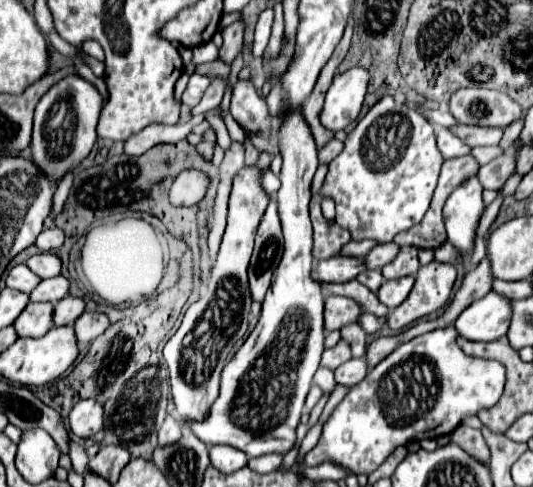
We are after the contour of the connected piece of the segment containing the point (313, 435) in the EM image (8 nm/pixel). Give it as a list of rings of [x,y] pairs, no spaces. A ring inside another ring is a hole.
[[[313,425],[313,427],[307,431],[305,439],[301,441],[301,451],[299,451],[299,457],[297,457],[297,463],[299,463],[299,465],[301,465],[301,461],[303,461],[303,453],[307,453],[313,445],[317,445],[317,441],[319,441],[319,437],[321,437],[321,427],[323,427],[323,425]]]

